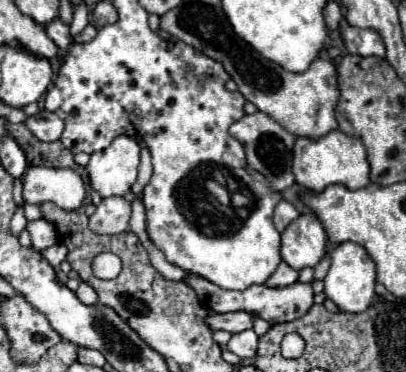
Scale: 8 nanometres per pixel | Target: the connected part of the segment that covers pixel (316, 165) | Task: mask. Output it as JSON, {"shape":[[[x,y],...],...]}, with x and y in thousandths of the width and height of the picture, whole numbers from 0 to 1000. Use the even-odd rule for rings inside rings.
{"shape":[[[820,349],[786,376],[732,371],[722,419],[727,489],[761,511],[796,516],[815,495],[845,495],[860,511],[884,511],[909,495],[909,441],[899,419],[899,392],[884,371],[850,366],[840,349]]]}

